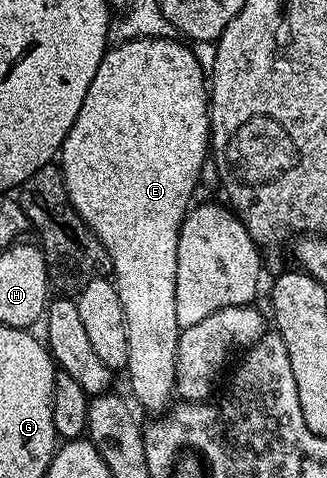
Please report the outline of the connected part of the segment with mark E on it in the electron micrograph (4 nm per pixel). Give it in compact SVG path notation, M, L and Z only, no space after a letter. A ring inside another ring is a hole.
M139 36L137 40L125 40L123 44L109 47L98 66L98 74L94 74L94 82L90 82L90 90L86 90L86 98L82 101L82 110L78 110L78 118L74 118L74 126L66 134L64 144L58 153L58 167L64 175L64 185L68 191L74 210L86 222L86 226L102 242L112 260L111 275L118 290L118 298L122 298L122 314L126 318L126 338L130 342L130 358L126 375L132 383L132 392L136 395L135 403L149 408L152 414L160 414L173 403L176 390L176 359L178 358L178 342L181 327L178 322L178 306L176 305L176 275L178 274L178 238L184 217L193 203L192 191L200 180L200 171L204 168L204 160L210 156L210 125L208 110L210 107L210 84L206 79L206 71L199 64L193 49L187 43L167 36Z

